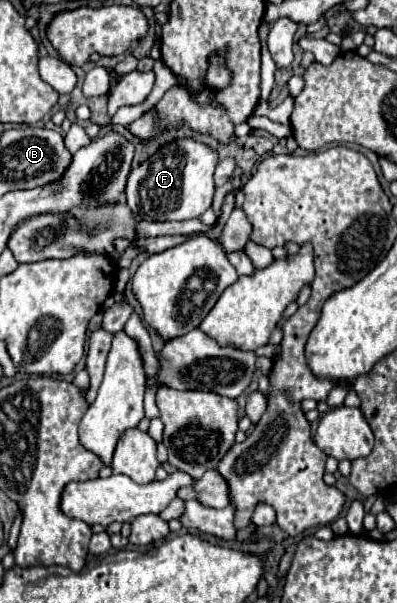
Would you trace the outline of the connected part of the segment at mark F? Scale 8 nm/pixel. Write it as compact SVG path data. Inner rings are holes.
M176 138L160 146L148 160L132 168L126 184L126 202L142 220L192 220L204 214L214 200L214 170L218 150L194 138Z

